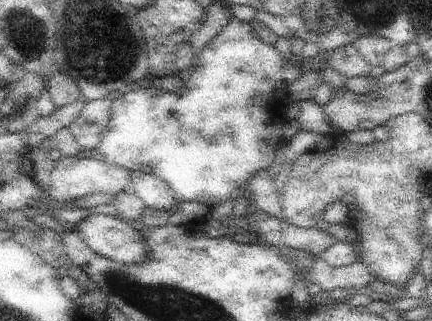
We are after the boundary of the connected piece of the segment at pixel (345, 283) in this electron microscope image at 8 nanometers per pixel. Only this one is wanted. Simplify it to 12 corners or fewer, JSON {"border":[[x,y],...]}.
{"border":[[321,256],[308,282],[321,291],[369,289],[373,272],[359,260],[329,266]]}

